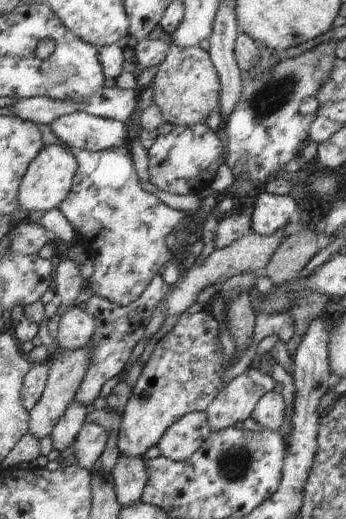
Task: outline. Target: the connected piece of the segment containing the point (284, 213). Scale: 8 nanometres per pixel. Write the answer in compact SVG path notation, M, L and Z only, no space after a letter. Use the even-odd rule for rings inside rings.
M262 190L252 204L253 232L273 235L297 217L301 205L291 195L276 195Z

